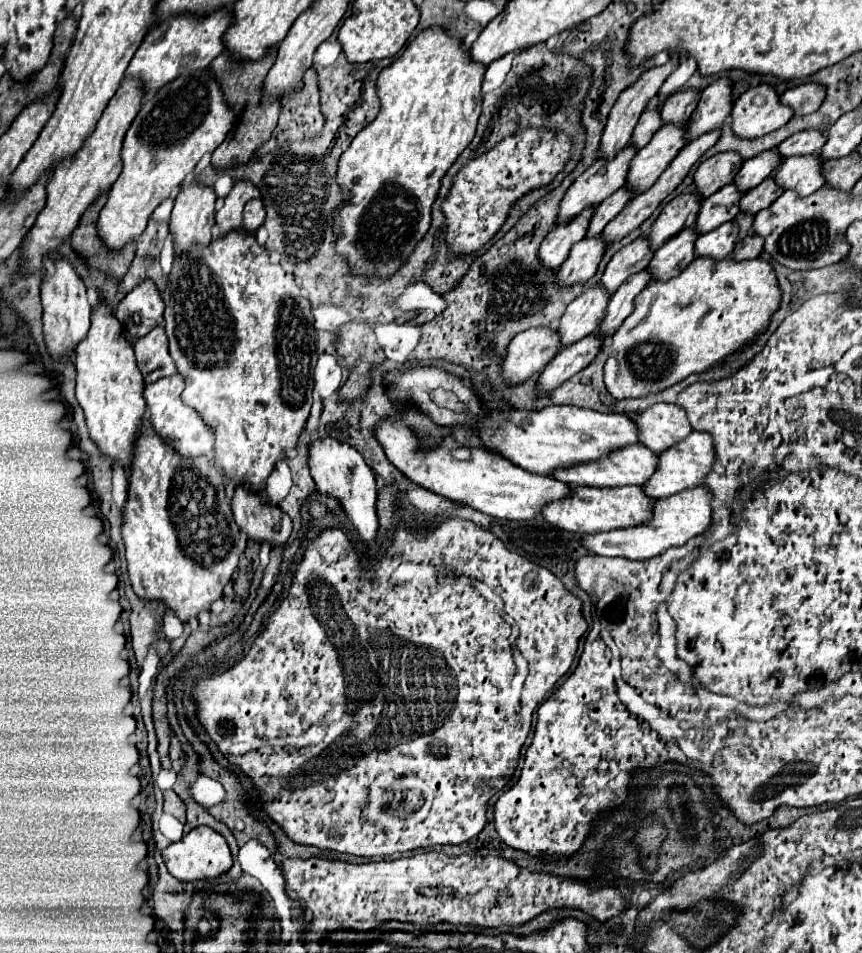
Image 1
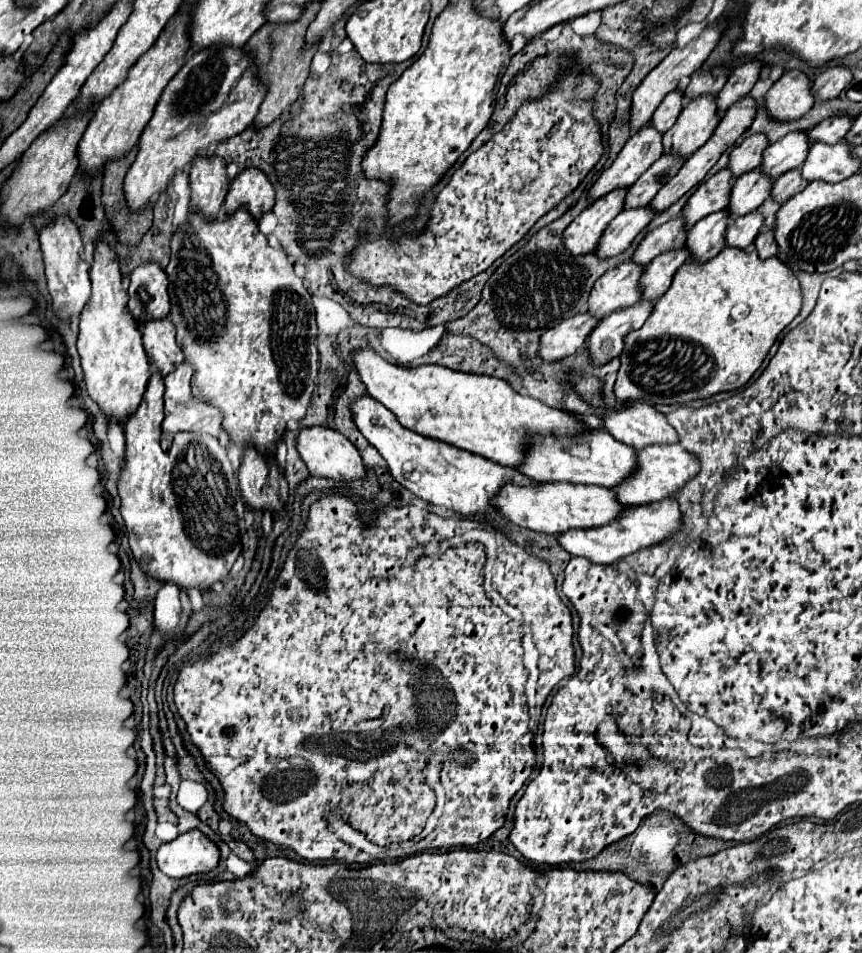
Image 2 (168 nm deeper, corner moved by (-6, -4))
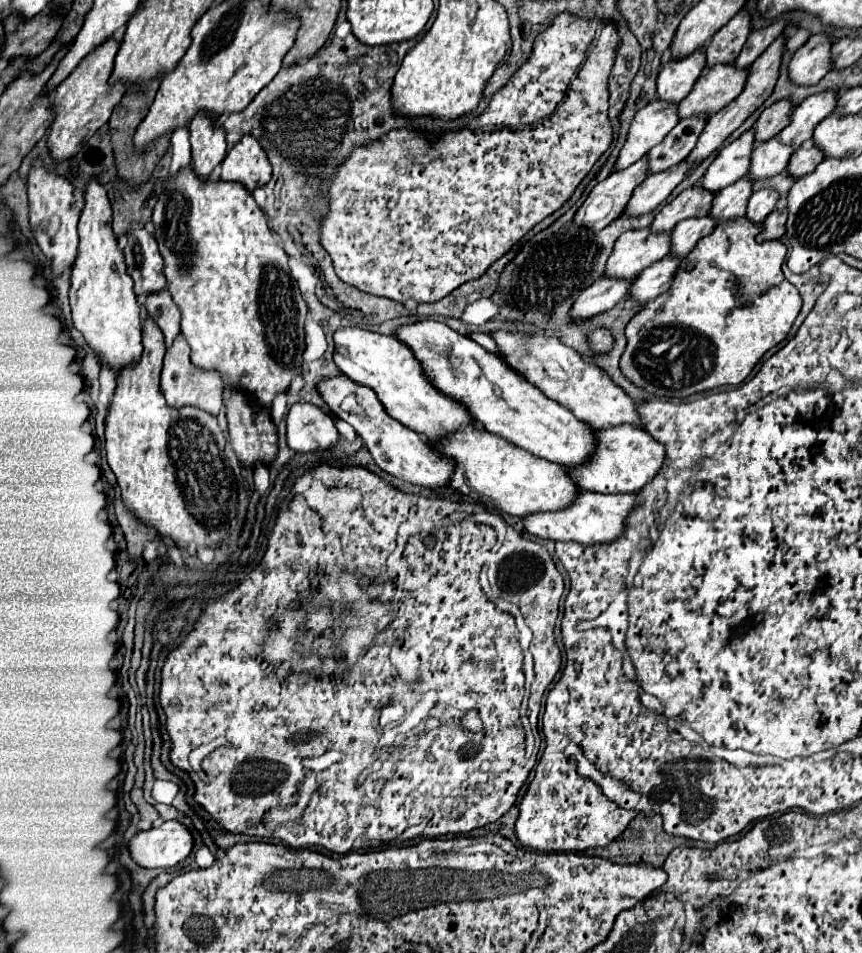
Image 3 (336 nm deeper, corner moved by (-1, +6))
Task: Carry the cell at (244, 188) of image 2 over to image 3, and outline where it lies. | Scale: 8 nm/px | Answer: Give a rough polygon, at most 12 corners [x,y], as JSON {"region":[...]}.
{"region":[[243,137],[221,163],[221,179],[265,187],[271,163]]}

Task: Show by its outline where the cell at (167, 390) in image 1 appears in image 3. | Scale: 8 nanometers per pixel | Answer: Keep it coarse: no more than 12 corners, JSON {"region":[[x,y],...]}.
{"region":[[183,335],[167,349],[161,393],[169,407],[217,415],[225,383],[189,361]]}

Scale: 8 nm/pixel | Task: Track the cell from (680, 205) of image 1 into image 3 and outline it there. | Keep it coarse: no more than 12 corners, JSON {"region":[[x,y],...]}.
{"region":[[753,131],[719,151],[699,185],[711,193],[747,175]]}

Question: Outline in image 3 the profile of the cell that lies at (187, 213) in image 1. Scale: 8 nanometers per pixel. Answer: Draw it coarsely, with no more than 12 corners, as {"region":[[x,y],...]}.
{"region":[[199,113],[189,123],[193,173],[209,179],[225,159],[225,131]]}

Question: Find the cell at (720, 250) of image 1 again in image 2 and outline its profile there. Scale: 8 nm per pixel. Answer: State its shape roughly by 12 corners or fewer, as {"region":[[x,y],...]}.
{"region":[[758,211],[736,217],[726,231],[726,245],[750,247],[764,217]]}

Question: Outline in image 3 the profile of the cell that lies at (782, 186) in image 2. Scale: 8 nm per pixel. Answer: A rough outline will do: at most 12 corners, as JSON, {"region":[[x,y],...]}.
{"region":[[815,145],[799,147],[791,155],[787,175],[811,173],[823,153]]}

